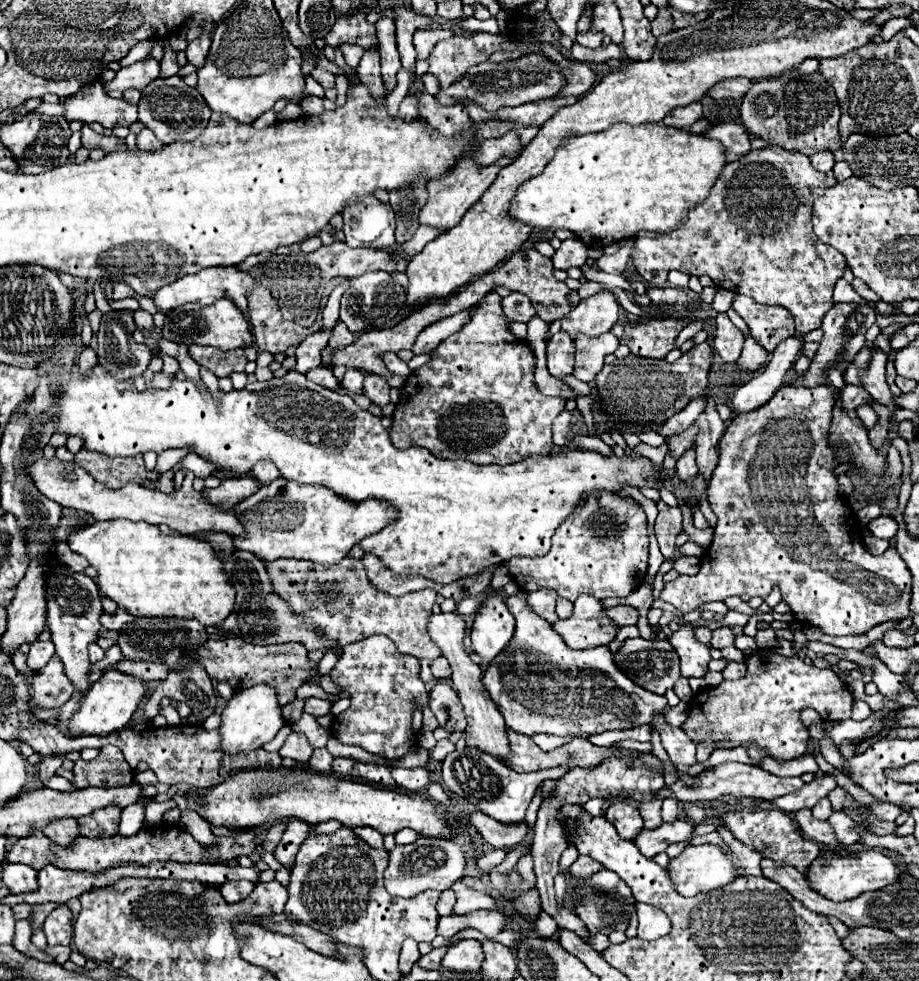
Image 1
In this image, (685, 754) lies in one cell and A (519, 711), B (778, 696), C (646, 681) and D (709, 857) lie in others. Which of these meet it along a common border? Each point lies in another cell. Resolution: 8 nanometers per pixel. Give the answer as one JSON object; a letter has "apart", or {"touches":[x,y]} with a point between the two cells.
{"A":{"touches":[655,715]},"B":{"touches":[688,735]},"C":"apart","D":"apart"}

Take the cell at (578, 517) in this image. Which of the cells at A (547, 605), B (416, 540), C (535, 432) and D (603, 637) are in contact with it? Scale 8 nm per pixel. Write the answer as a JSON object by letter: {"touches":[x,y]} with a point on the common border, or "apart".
{"A":{"touches":[546,587]},"B":{"touches":[560,525]},"C":"apart","D":{"touches":[588,594]}}

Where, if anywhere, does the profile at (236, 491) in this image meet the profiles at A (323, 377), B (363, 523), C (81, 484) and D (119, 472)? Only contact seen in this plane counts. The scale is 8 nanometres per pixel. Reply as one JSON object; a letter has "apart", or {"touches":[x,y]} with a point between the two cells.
{"A":"apart","B":{"touches":[248,496]},"C":{"touches":[214,503]},"D":"apart"}

